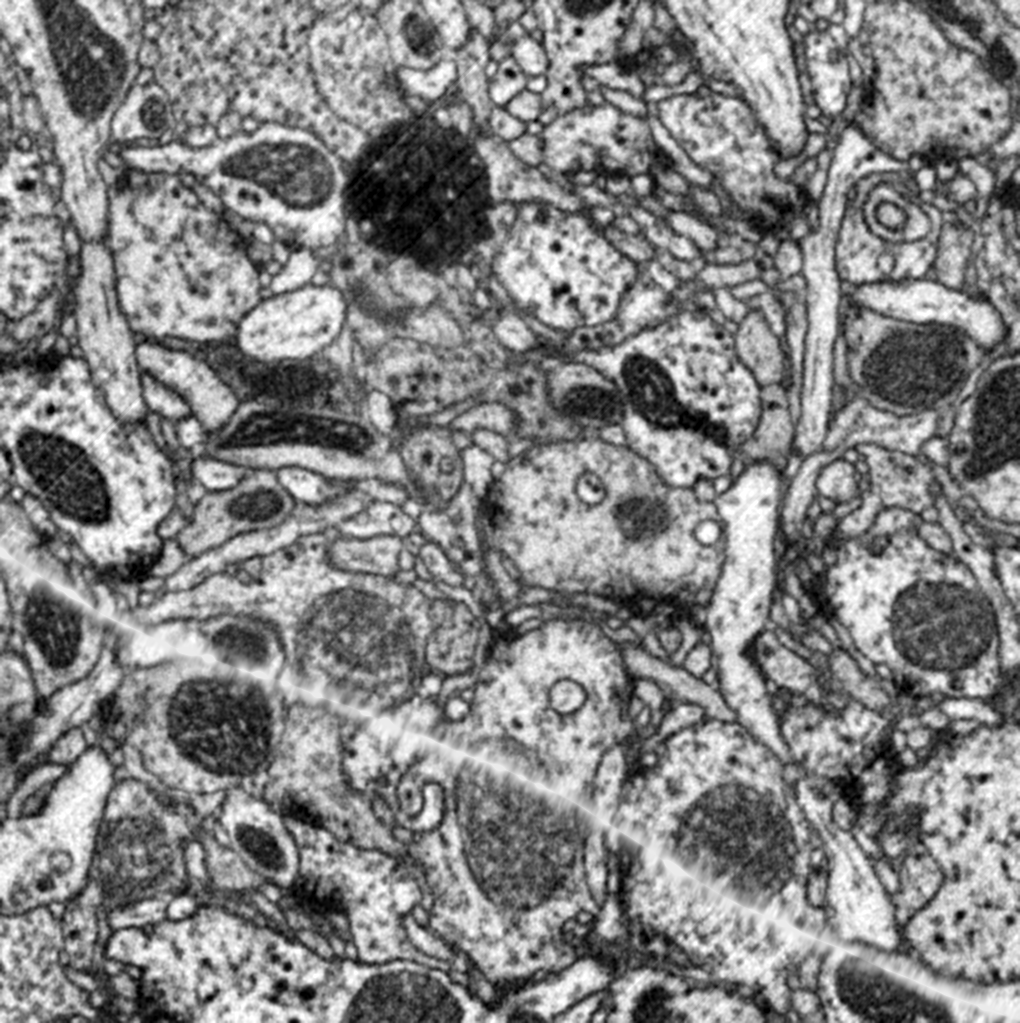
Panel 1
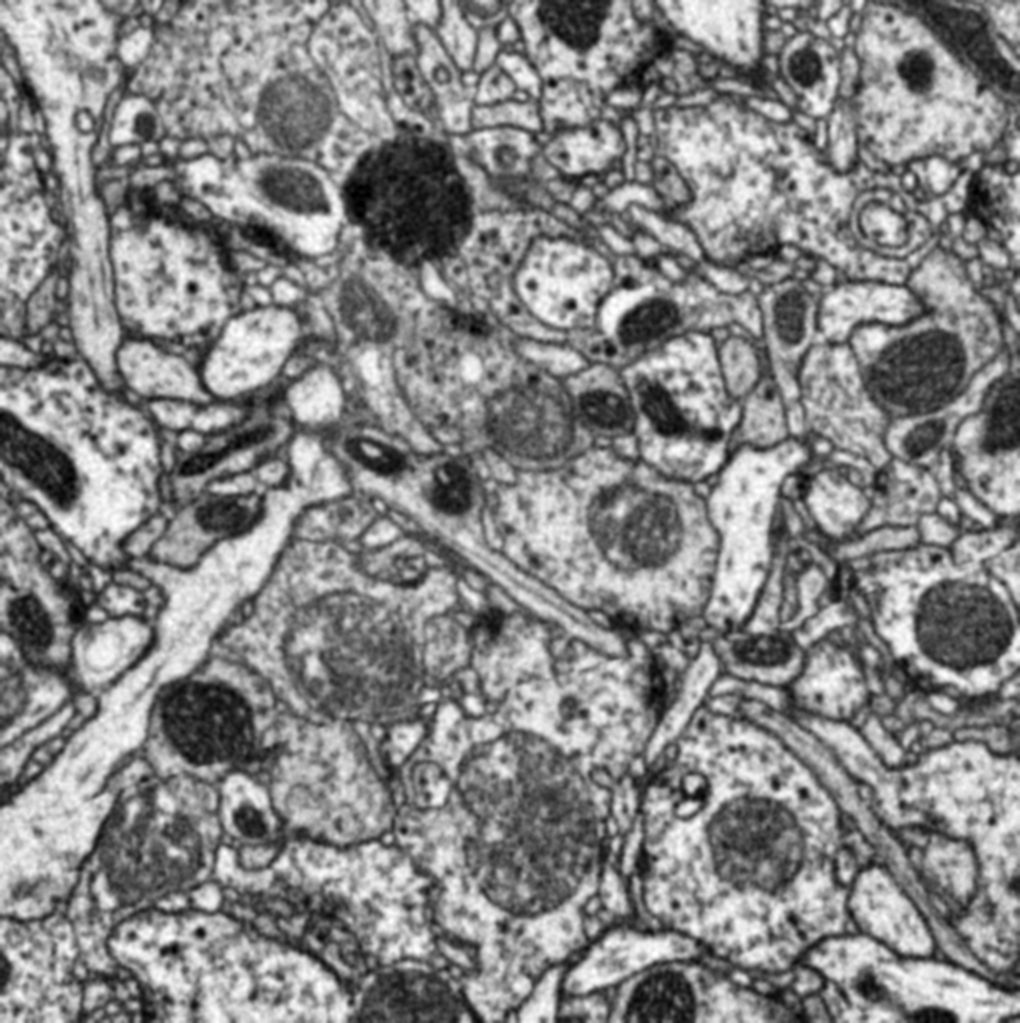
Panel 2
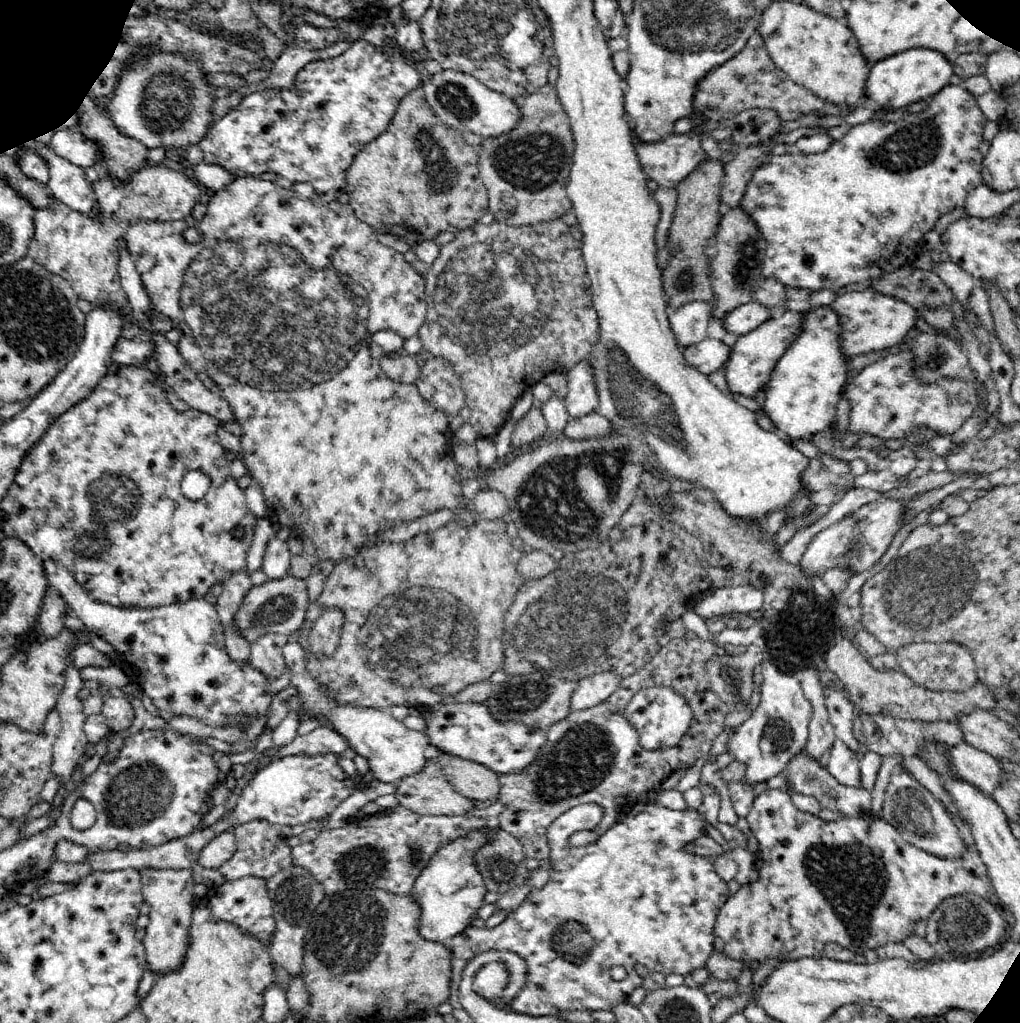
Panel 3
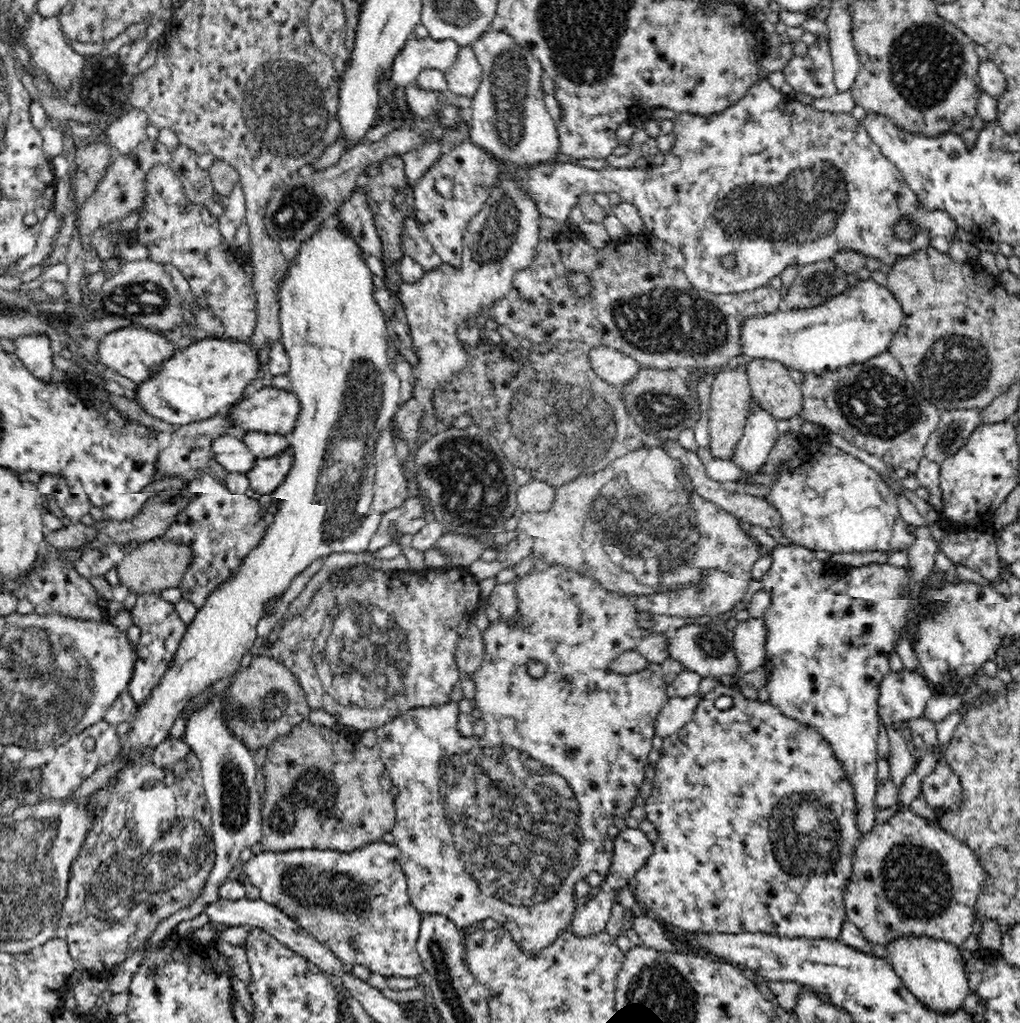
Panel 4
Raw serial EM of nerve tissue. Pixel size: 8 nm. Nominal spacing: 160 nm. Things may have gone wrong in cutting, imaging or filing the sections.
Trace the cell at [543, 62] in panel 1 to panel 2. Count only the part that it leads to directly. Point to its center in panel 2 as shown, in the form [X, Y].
[526, 79]

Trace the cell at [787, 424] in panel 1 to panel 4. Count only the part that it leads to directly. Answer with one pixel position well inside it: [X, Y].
[774, 390]

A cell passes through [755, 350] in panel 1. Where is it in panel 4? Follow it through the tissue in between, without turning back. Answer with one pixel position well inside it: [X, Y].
[731, 398]

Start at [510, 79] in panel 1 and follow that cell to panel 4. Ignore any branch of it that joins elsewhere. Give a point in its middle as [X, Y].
[465, 76]

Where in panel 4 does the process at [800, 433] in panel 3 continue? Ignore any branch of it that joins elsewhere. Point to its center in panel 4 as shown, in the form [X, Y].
[203, 381]

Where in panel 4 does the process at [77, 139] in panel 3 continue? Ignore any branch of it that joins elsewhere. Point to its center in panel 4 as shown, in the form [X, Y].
[462, 1002]

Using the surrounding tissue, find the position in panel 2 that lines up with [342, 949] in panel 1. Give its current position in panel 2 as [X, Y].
[350, 943]

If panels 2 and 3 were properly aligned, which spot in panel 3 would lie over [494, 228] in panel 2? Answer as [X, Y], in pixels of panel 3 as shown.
[740, 689]

